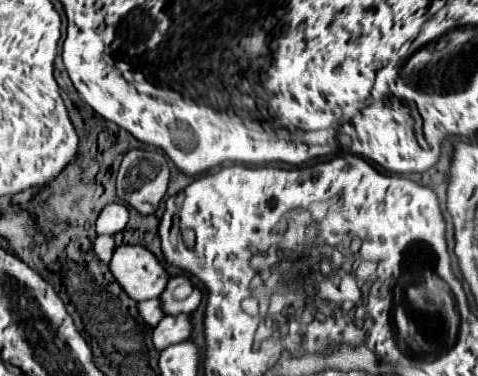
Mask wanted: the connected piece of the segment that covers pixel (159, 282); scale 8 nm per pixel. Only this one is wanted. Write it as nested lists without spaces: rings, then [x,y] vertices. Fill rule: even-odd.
[[[118,246],[110,270],[136,302],[158,298],[170,280],[166,266],[144,246]]]

